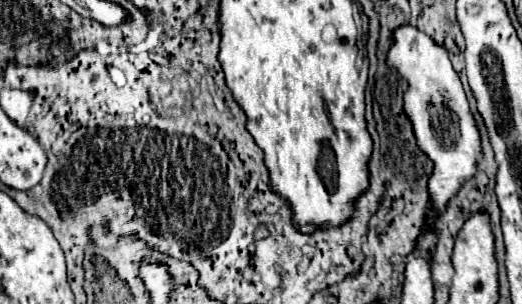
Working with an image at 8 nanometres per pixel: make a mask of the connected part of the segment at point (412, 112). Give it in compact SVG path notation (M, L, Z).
M401 26L393 32L393 46L389 48L387 64L391 68L397 68L405 76L405 80L409 82L409 88L405 90L405 96L403 96L405 112L413 122L417 144L421 144L421 150L435 162L433 176L429 180L429 194L433 196L431 208L433 210L443 208L457 194L461 184L475 174L477 158L481 156L481 136L479 136L479 130L475 126L473 114L469 112L469 102L467 102L465 90L461 86L457 72L451 66L447 50L441 48L439 44L435 44L433 40L429 40L429 36L425 36L423 32L419 32L413 26Z

